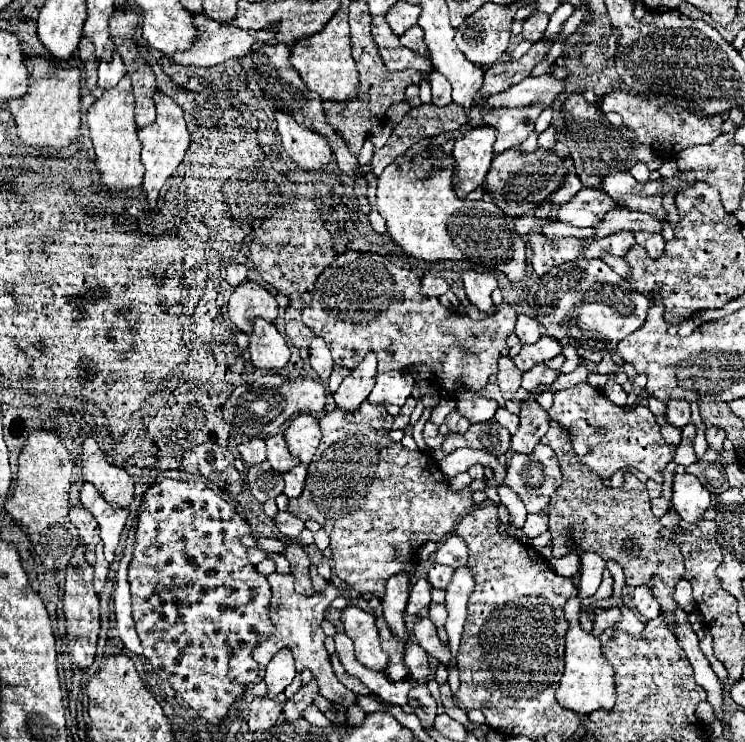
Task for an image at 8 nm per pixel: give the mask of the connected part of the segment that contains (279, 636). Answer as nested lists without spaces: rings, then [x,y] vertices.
[[[273,573],[267,577],[269,583],[271,583],[271,591],[273,591],[273,597],[271,597],[271,603],[269,603],[269,609],[271,609],[271,619],[275,623],[275,635],[271,639],[265,639],[263,643],[259,643],[255,647],[255,655],[253,659],[259,663],[259,665],[267,665],[273,657],[273,653],[277,653],[279,649],[283,647],[289,647],[295,655],[295,665],[297,669],[301,671],[303,667],[309,667],[313,671],[313,677],[317,679],[319,683],[319,693],[323,697],[327,697],[329,701],[333,703],[341,703],[343,707],[349,707],[355,703],[355,693],[351,693],[343,683],[337,681],[337,677],[333,675],[331,671],[331,663],[329,663],[329,653],[323,645],[325,641],[325,633],[321,629],[321,621],[323,621],[323,611],[329,607],[329,603],[333,599],[337,599],[339,595],[343,595],[343,589],[337,587],[335,583],[327,583],[325,591],[321,593],[313,593],[313,595],[299,595],[295,589],[293,589],[293,581],[295,577],[289,573],[289,575],[279,575],[279,573]]]

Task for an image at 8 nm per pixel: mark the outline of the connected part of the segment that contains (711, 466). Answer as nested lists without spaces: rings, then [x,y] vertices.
[[[697,461],[693,465],[689,465],[685,469],[687,473],[693,473],[703,487],[707,487],[711,493],[723,493],[729,489],[727,483],[727,475],[725,475],[725,465],[715,461],[715,463],[707,463],[707,461]]]

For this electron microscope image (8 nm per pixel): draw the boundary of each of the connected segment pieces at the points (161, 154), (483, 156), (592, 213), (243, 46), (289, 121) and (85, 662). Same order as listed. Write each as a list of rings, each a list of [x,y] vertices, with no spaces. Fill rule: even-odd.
[[[155,93],[153,95],[155,107],[157,107],[157,119],[153,125],[139,129],[139,141],[143,143],[143,151],[141,151],[141,161],[145,165],[145,179],[143,179],[143,191],[147,193],[147,201],[149,205],[155,205],[161,187],[167,183],[167,179],[171,179],[171,175],[175,173],[177,165],[183,161],[185,149],[189,149],[191,137],[189,131],[185,127],[185,119],[183,119],[183,111],[179,109],[179,105],[163,95],[163,93]]]
[[[491,125],[475,127],[465,135],[465,139],[455,141],[453,157],[459,167],[459,195],[465,195],[485,183],[493,161],[493,143],[495,129]]]
[[[583,187],[577,195],[573,195],[571,201],[559,205],[555,221],[573,225],[577,229],[595,227],[597,219],[601,219],[601,215],[605,215],[605,211],[609,209],[615,209],[615,207],[613,207],[613,201],[605,197],[605,191]]]
[[[197,15],[197,37],[193,45],[171,55],[171,61],[179,65],[213,67],[231,57],[245,55],[255,41],[269,39],[273,39],[273,31],[243,31],[233,25],[221,27],[219,23],[209,23],[209,19]]]
[[[277,111],[275,123],[277,135],[281,135],[281,147],[285,147],[301,171],[331,171],[337,167],[333,151],[323,136],[297,125],[293,117],[285,115],[283,111]]]
[[[77,547],[73,559],[67,565],[67,581],[65,581],[65,619],[67,619],[67,651],[71,655],[71,663],[79,669],[87,669],[93,665],[97,635],[99,635],[99,597],[93,589],[93,567],[85,561],[85,547]]]

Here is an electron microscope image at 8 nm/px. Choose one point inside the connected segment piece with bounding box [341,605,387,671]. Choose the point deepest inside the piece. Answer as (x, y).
(359, 625)

